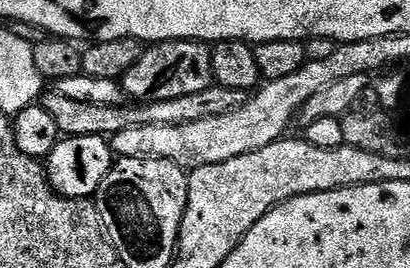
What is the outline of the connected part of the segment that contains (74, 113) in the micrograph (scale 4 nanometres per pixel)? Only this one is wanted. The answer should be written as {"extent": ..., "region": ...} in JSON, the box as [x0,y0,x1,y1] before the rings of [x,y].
{"extent":[41,86,249,138],"region":[[[212,86],[201,90],[201,94],[185,94],[185,98],[173,98],[169,102],[153,102],[152,104],[140,103],[135,108],[127,108],[123,104],[113,106],[101,106],[100,104],[90,104],[89,102],[73,102],[73,98],[65,98],[60,92],[51,90],[42,97],[41,106],[49,110],[49,115],[53,122],[57,122],[57,130],[64,137],[68,136],[101,136],[110,138],[121,134],[123,130],[129,130],[135,126],[181,126],[182,124],[197,123],[207,118],[217,118],[223,114],[229,114],[237,110],[241,104],[246,104],[249,99],[248,93],[229,90]]]}

